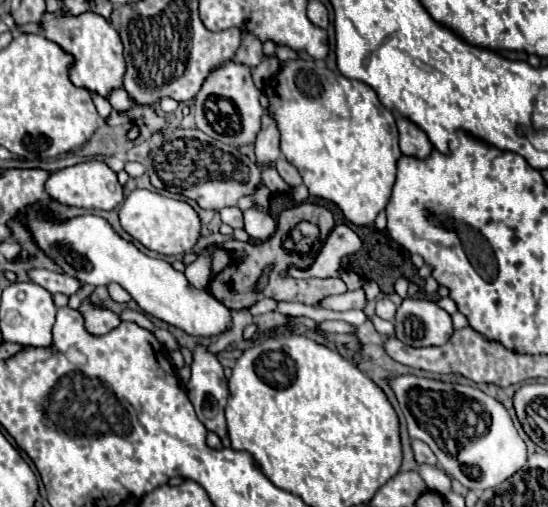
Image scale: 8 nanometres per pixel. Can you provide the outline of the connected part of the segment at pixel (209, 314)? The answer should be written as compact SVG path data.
M40 202L28 206L18 216L32 230L36 244L68 276L92 286L108 286L110 282L118 282L144 314L164 320L190 336L210 338L226 332L232 326L230 310L220 300L210 296L206 290L194 288L186 276L176 272L168 262L142 254L132 242L120 238L104 218L86 214L58 224Z

